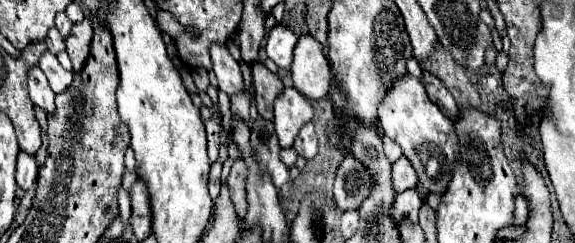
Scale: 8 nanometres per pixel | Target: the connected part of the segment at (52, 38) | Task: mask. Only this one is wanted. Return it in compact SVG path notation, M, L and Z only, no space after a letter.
M55 27L49 29L49 33L47 33L47 37L45 37L45 43L47 43L47 47L49 47L49 51L51 51L53 55L57 55L59 51L65 49L65 43L63 43L63 39L61 39L61 35L59 35L59 31L57 31Z

